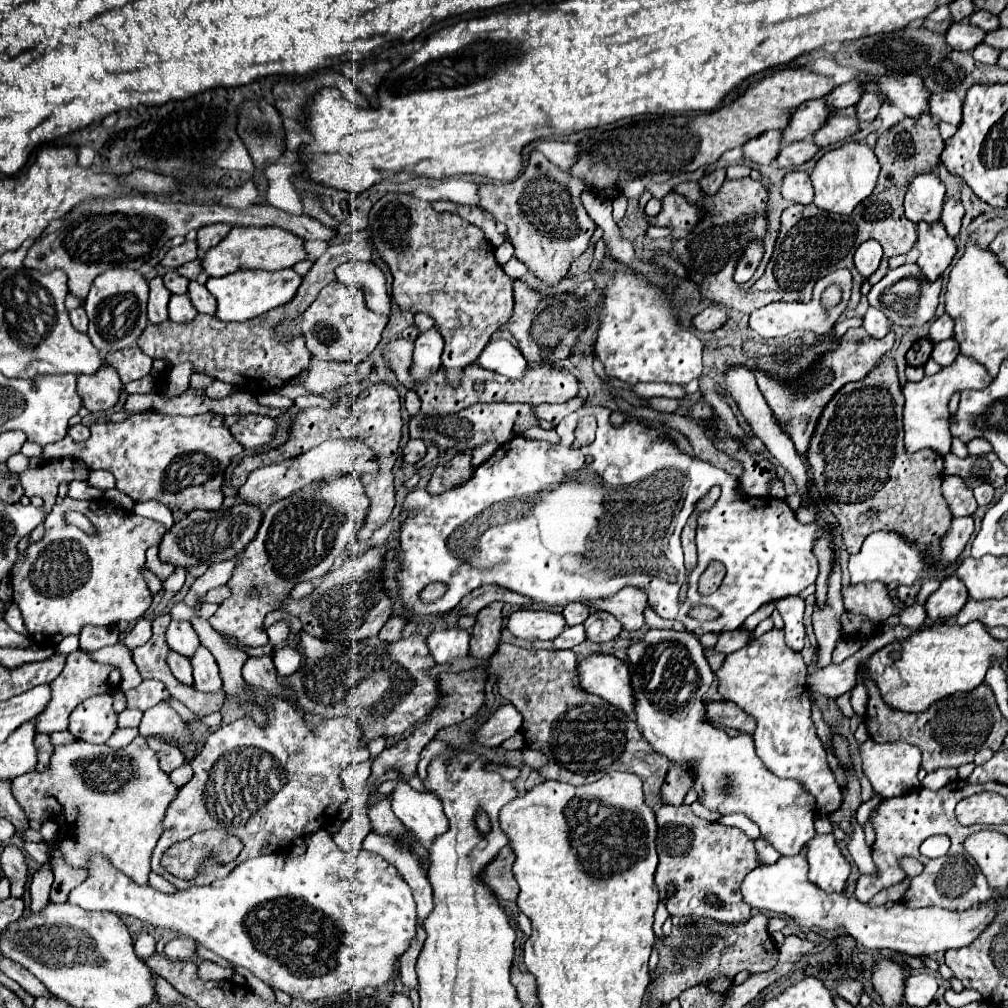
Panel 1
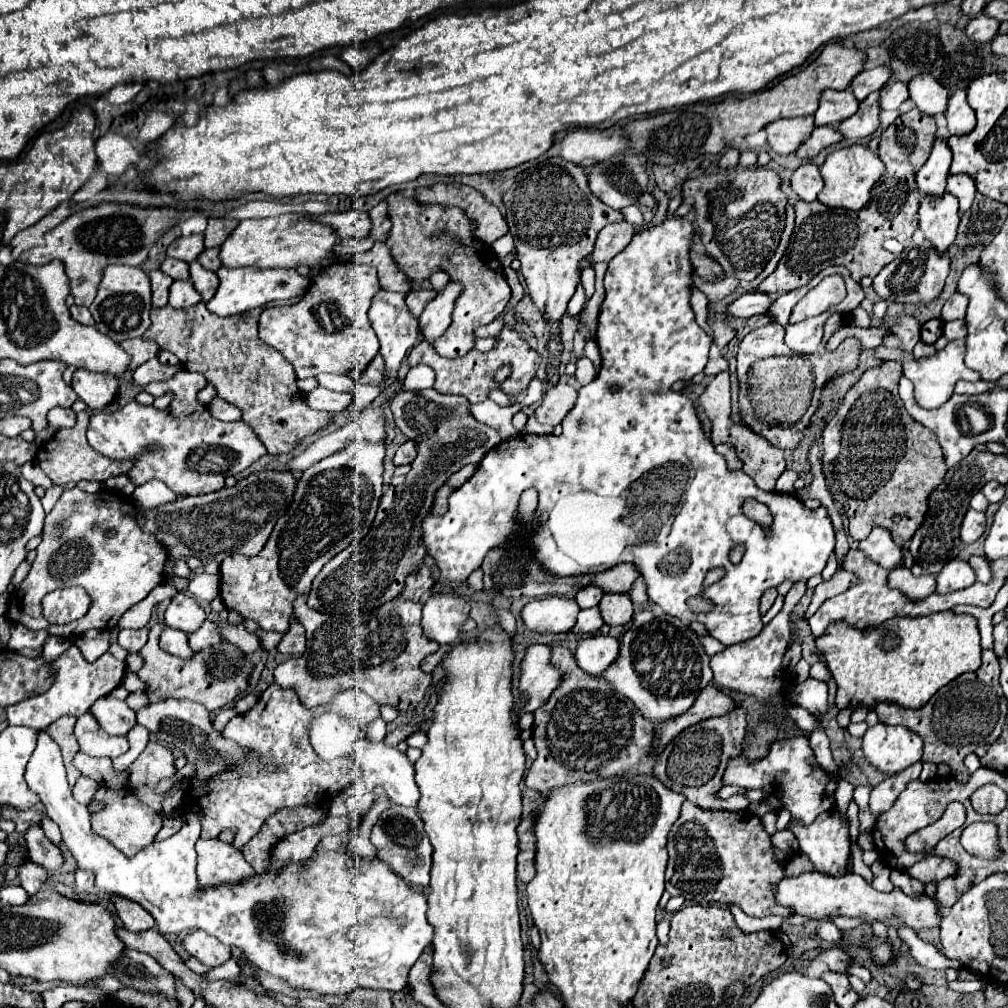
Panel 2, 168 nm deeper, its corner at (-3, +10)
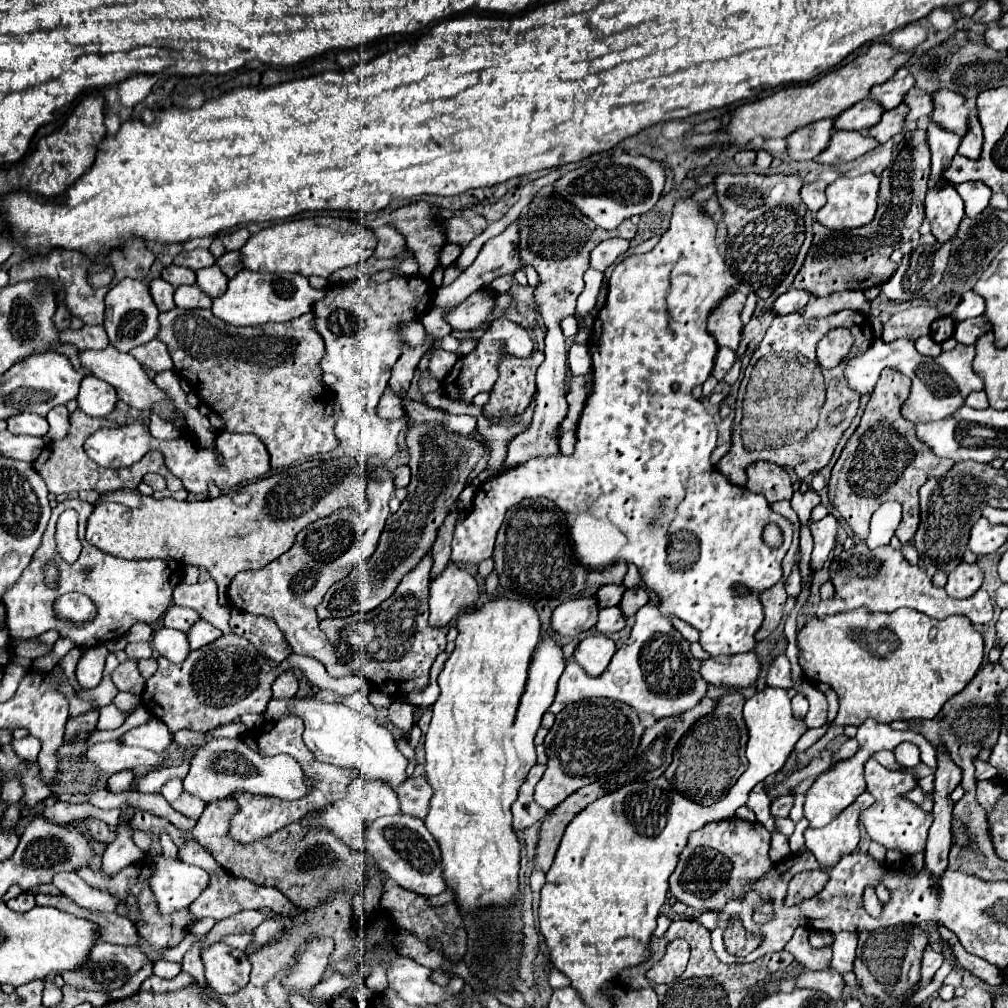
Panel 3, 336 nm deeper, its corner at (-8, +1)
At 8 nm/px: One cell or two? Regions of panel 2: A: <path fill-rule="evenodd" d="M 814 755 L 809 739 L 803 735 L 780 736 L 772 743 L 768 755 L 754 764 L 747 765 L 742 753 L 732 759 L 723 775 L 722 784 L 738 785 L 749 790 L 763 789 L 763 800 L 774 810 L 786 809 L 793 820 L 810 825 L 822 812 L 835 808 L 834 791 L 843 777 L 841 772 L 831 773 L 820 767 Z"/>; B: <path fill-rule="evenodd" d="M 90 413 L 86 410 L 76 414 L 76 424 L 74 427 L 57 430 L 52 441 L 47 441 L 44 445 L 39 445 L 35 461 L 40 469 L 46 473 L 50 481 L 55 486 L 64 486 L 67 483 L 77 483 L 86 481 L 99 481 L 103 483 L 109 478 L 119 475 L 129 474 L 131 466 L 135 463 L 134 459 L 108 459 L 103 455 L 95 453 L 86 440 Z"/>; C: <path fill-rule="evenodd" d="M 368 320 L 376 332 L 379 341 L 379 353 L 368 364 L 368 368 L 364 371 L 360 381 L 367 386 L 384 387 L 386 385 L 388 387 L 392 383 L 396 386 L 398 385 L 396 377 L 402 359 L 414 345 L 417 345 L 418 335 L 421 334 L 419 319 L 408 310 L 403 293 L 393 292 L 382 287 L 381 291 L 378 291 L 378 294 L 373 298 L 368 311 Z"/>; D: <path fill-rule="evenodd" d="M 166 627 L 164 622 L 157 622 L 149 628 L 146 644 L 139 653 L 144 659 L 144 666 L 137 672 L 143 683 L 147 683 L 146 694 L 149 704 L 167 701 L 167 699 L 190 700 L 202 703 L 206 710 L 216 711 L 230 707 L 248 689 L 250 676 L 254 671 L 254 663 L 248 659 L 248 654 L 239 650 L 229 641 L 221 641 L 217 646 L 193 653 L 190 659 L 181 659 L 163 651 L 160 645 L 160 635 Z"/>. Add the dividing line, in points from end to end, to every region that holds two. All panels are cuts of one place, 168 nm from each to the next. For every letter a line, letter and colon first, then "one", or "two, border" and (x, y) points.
A: one
B: one
C: two, border (379, 351), (385, 366), (385, 384)
D: one

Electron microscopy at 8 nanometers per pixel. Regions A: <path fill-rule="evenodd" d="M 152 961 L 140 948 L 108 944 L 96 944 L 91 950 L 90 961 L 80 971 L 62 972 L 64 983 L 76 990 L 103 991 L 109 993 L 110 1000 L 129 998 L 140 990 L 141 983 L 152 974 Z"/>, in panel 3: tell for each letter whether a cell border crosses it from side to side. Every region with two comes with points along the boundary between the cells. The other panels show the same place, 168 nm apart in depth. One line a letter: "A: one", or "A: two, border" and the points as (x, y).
A: two, border (151, 964), (146, 964), (120, 987), (109, 993)

